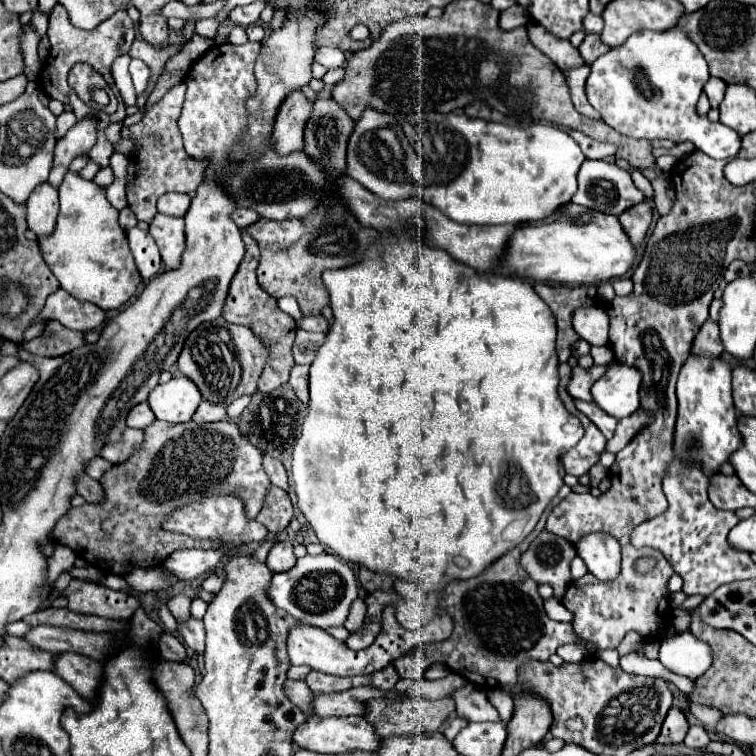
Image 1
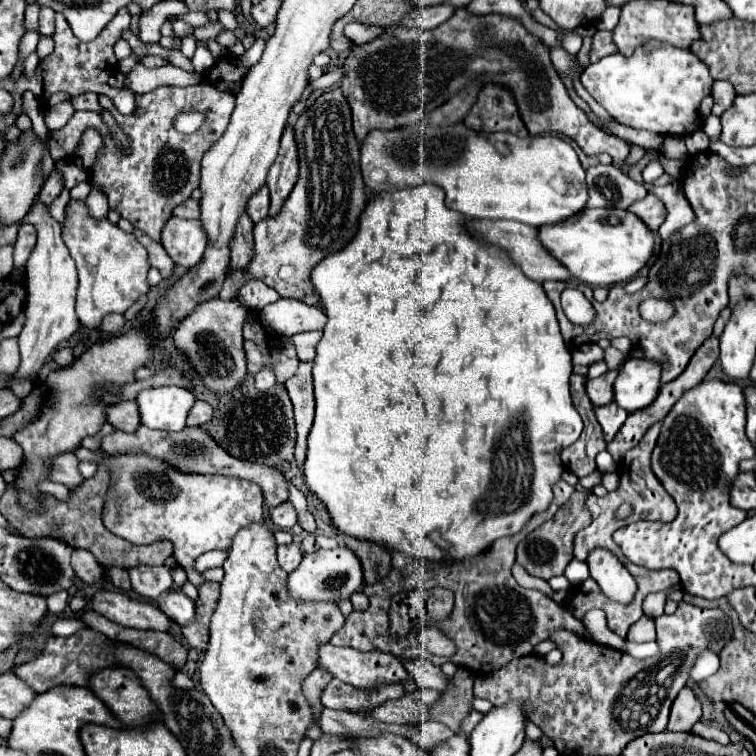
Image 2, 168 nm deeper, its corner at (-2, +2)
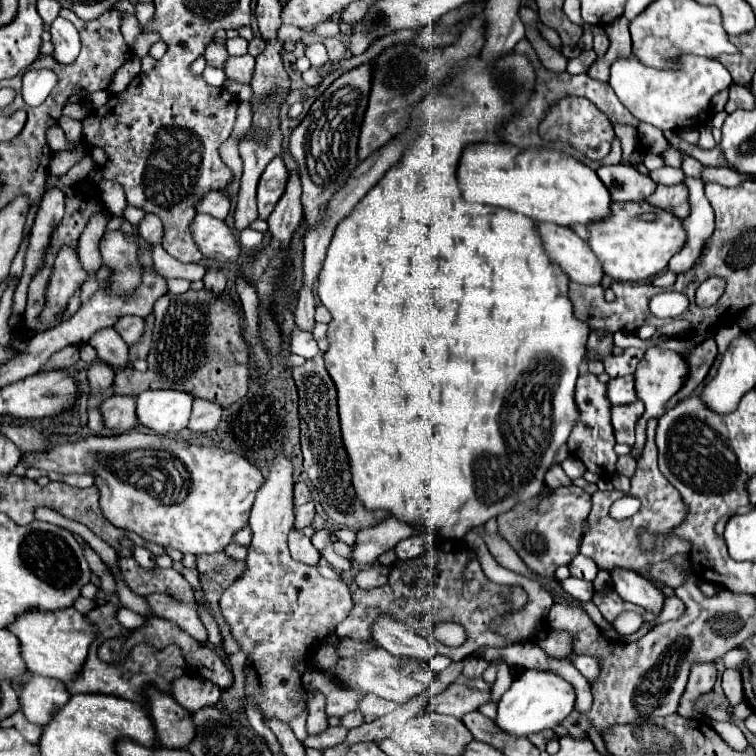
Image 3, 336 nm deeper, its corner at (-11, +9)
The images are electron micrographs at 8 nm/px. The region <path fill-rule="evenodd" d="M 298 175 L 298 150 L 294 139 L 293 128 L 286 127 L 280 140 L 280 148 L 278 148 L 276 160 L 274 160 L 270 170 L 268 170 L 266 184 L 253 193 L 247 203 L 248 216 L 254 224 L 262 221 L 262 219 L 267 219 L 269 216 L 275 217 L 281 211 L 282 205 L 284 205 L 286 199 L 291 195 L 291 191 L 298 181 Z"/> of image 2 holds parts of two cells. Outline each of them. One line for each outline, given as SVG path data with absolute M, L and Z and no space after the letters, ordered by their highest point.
M286 127L280 140L280 148L276 160L272 163L266 186L268 186L270 207L269 216L275 217L281 211L286 199L298 181L298 150L294 139L293 128Z
M266 184L251 195L247 203L248 216L254 224L269 217L270 197Z

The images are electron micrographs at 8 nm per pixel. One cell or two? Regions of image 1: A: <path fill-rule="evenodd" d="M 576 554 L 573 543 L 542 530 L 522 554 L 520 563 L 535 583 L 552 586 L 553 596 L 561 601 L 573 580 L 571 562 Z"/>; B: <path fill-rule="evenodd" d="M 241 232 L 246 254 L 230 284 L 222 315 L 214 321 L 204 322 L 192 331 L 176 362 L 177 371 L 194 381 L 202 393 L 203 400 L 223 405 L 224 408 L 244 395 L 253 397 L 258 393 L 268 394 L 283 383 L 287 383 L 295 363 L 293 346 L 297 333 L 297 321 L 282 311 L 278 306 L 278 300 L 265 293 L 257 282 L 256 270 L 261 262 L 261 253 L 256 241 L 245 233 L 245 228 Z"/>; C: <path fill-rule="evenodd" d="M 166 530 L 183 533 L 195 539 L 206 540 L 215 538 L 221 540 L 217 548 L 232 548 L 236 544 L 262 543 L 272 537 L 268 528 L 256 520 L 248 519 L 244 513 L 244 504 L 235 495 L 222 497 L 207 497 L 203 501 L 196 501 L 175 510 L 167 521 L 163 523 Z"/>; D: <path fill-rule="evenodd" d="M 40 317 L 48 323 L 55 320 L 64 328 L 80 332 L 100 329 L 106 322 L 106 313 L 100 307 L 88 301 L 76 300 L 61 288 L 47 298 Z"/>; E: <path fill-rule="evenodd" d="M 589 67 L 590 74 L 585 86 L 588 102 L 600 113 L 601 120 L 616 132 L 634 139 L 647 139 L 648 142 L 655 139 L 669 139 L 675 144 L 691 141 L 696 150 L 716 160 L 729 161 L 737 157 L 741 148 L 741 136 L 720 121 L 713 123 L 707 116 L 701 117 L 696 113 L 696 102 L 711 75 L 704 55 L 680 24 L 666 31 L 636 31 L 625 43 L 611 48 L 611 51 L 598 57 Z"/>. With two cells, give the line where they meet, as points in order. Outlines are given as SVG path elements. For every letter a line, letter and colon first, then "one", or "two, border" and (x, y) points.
A: one
B: two, border (220, 316), (227, 322), (244, 324), (268, 343), (268, 360), (257, 380), (259, 392)
C: one
D: one
E: one

